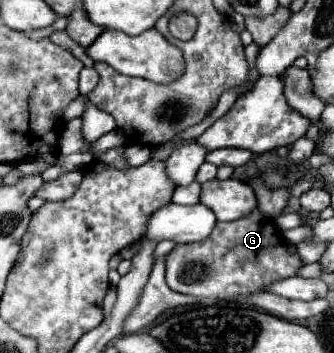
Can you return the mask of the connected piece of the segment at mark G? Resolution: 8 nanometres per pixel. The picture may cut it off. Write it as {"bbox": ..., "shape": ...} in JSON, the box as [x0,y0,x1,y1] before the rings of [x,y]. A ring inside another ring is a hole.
{"bbox":[166,207,304,301],"shape":[[[256,207],[250,215],[244,215],[238,221],[230,223],[216,223],[210,239],[204,239],[200,243],[186,243],[174,247],[166,255],[166,283],[172,291],[200,297],[200,299],[220,299],[220,301],[236,301],[238,297],[246,299],[250,295],[266,291],[266,287],[278,279],[286,279],[298,273],[298,269],[304,265],[296,249],[290,249],[278,235],[278,229],[272,219],[264,217],[260,209]]]}

